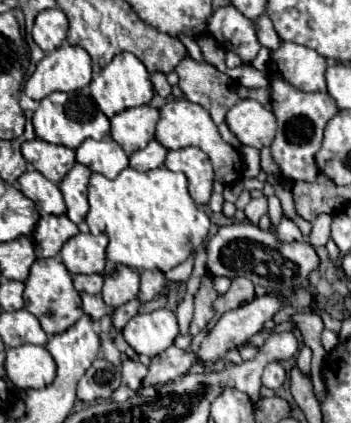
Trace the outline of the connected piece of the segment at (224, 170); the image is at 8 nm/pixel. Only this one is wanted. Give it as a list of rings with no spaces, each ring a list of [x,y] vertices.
[[[185,98],[181,100],[171,100],[167,102],[163,108],[161,108],[161,118],[159,118],[159,124],[157,124],[157,134],[155,138],[169,150],[181,150],[181,148],[187,148],[187,146],[195,146],[195,148],[201,148],[213,162],[213,170],[215,170],[215,180],[221,182],[221,184],[233,184],[241,178],[241,172],[243,172],[243,162],[241,162],[241,156],[239,152],[229,146],[227,142],[223,142],[223,138],[219,136],[219,130],[217,126],[213,124],[209,112],[199,106],[199,104],[193,104]]]

